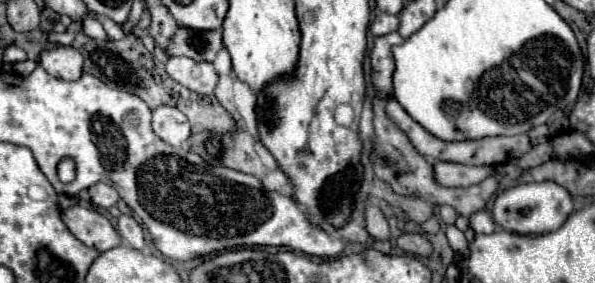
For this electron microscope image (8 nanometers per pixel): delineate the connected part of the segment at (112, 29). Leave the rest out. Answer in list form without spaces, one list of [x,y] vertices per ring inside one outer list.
[[[97,16],[99,20],[101,20],[101,24],[105,26],[105,30],[107,30],[107,34],[109,34],[109,38],[113,38],[113,40],[121,40],[125,34],[121,32],[121,28],[113,22],[113,20],[107,20],[107,18],[103,18],[103,16]]]

